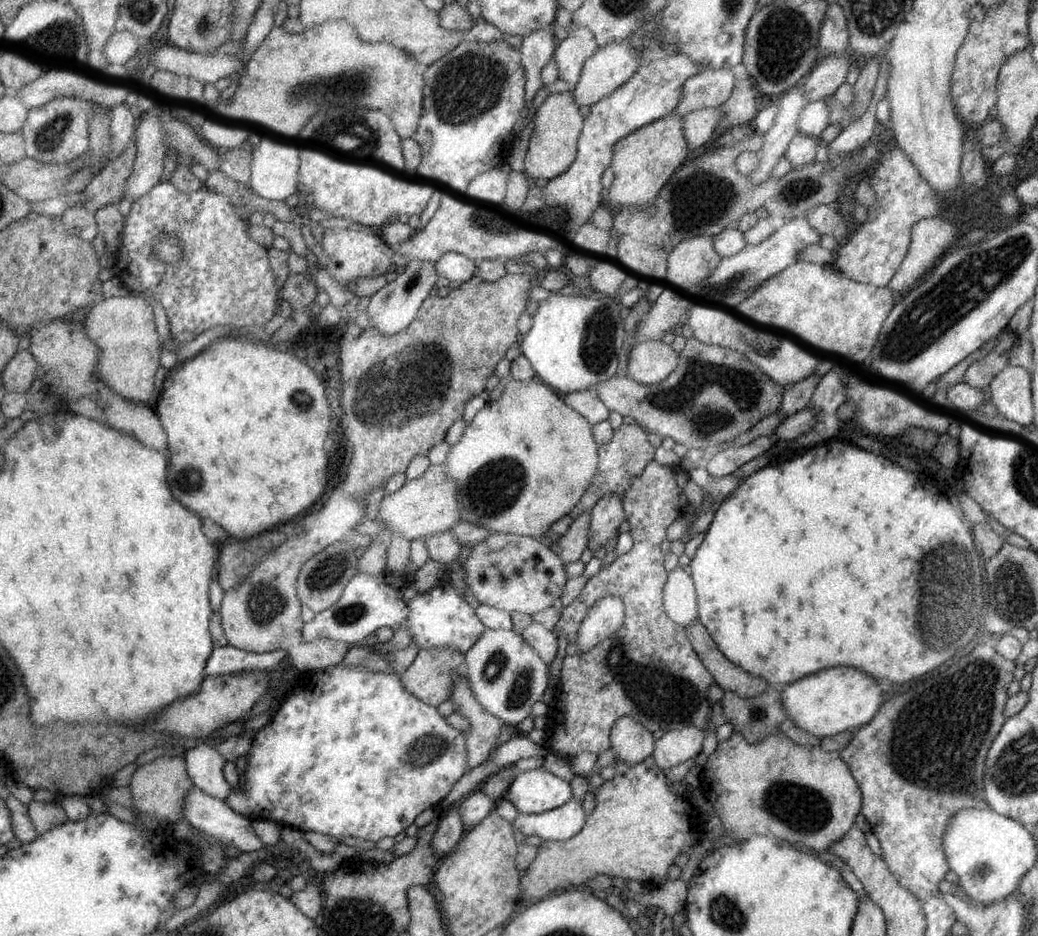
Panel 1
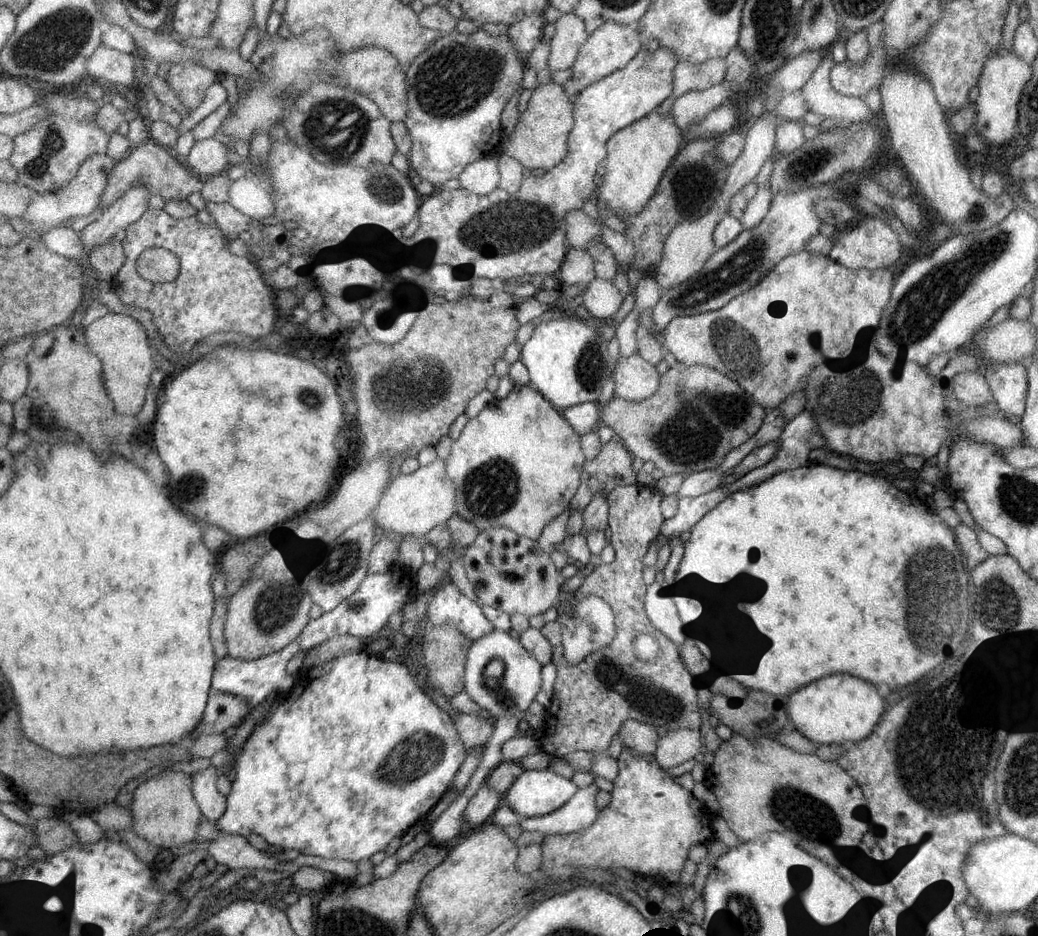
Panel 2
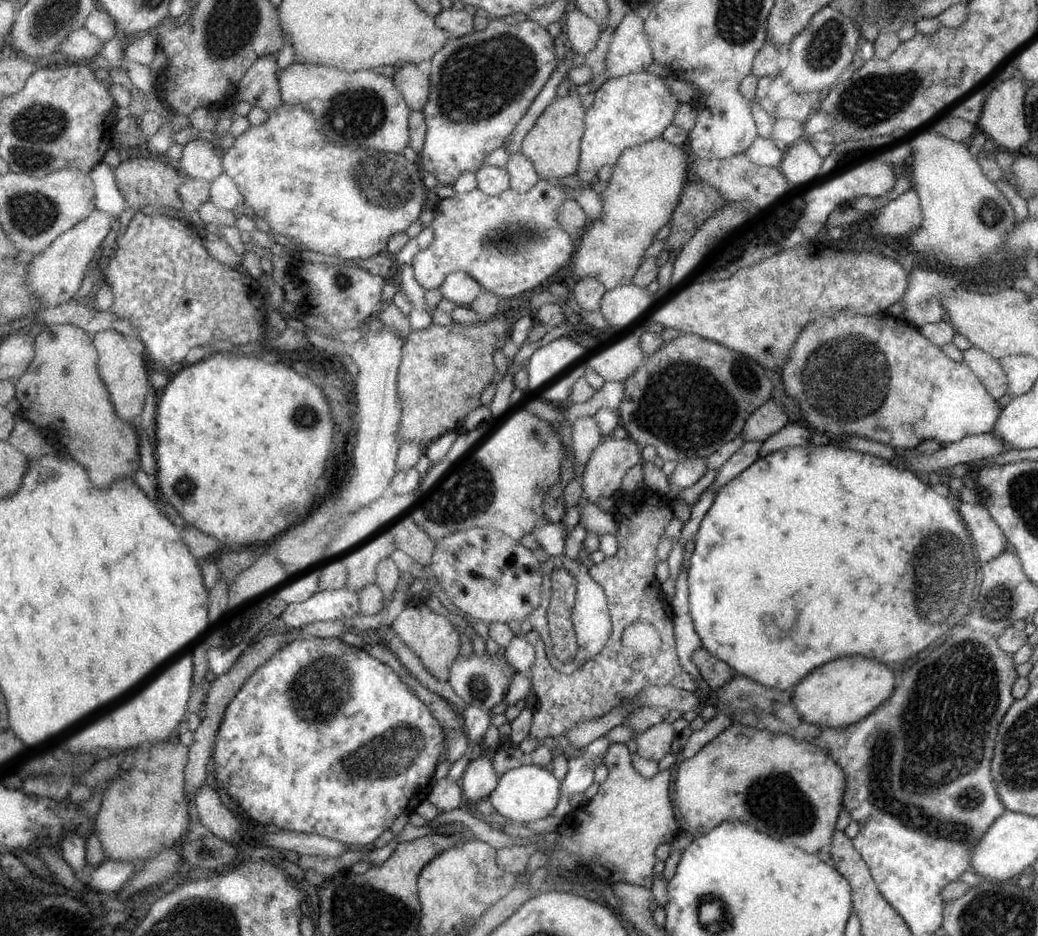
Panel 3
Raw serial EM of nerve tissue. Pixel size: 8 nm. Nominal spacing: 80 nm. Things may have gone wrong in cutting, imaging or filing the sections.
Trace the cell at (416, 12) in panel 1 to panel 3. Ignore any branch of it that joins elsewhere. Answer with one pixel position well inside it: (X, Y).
(350, 12)

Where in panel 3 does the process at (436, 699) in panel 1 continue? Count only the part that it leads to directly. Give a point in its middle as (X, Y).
(432, 637)

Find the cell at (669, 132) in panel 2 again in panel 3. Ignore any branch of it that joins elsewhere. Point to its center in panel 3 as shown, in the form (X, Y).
(643, 190)

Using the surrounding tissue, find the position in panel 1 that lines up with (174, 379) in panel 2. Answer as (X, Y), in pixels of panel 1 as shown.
(173, 368)

